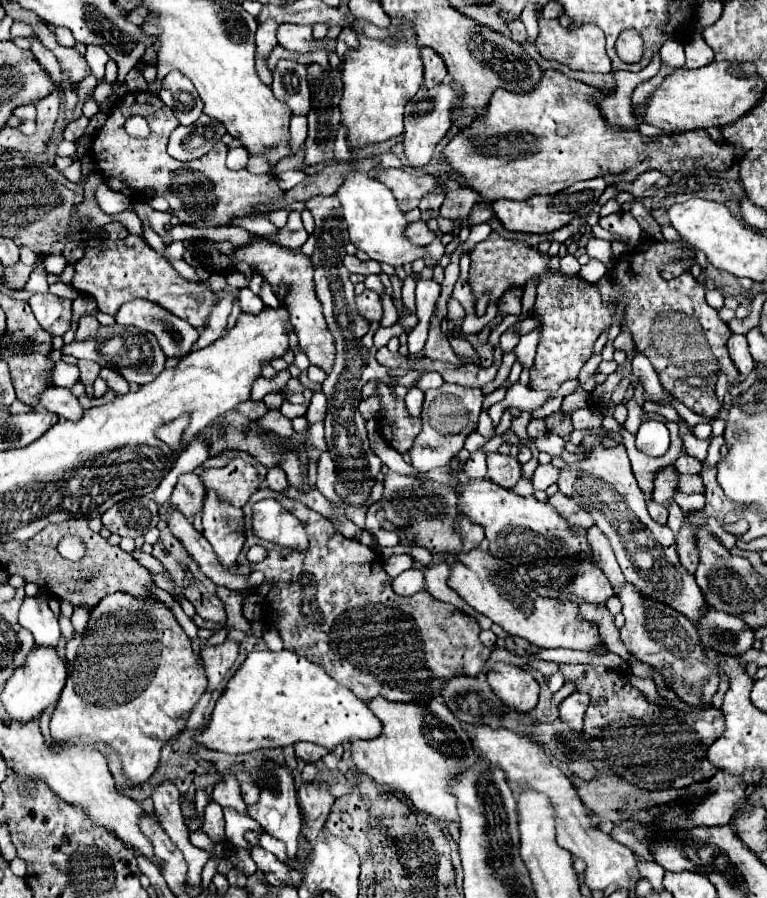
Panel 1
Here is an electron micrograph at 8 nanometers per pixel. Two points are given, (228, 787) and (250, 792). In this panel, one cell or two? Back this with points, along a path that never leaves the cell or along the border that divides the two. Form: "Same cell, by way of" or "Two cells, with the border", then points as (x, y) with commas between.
Two cells, with the border (240, 783), (241, 796), (243, 797), (243, 802), (245, 802), (245, 804), (248, 807)

